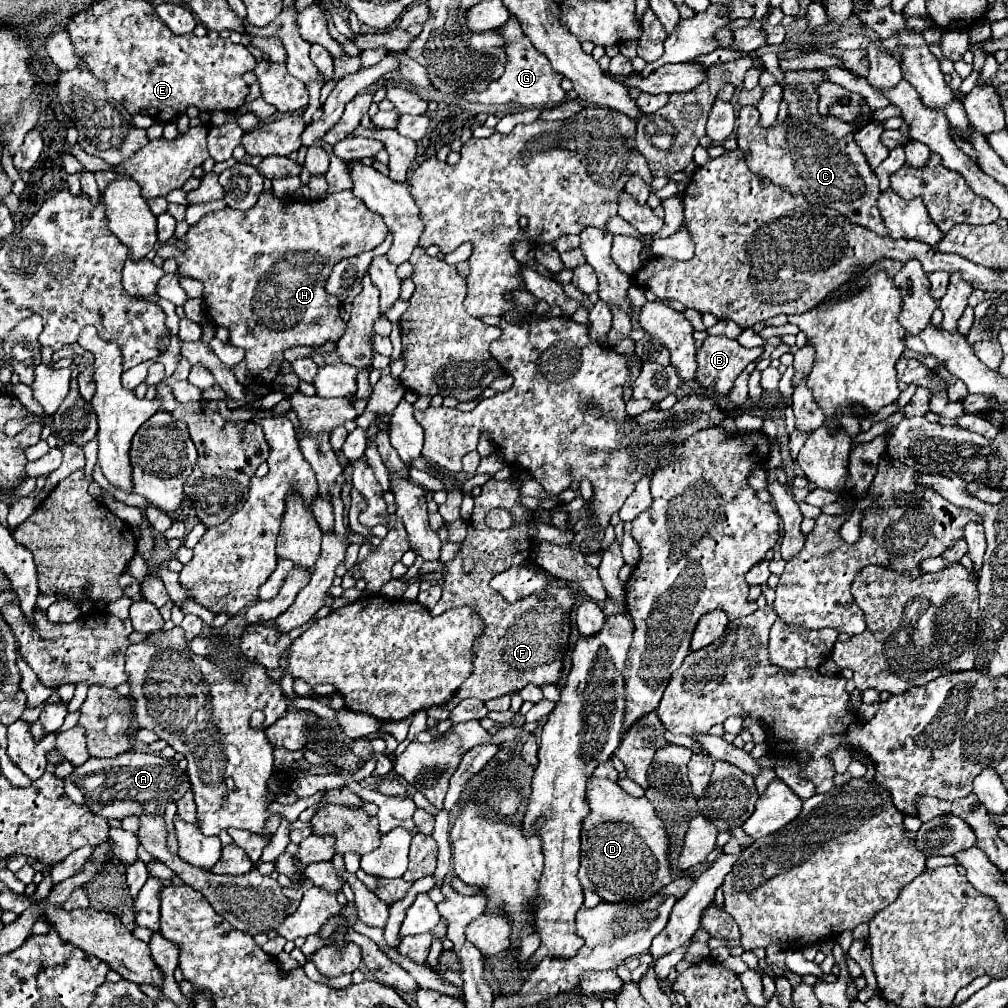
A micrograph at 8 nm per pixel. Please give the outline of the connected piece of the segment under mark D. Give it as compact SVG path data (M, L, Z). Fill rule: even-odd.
M589 777L585 795L591 813L581 827L581 867L583 889L595 891L609 903L633 903L653 897L673 881L665 825L657 819L647 797L633 797L615 781Z

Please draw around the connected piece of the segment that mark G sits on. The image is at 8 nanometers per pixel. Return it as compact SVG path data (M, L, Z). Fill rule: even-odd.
M511 17L509 23L501 29L497 29L503 39L507 41L507 65L505 65L505 73L499 81L489 83L489 87L481 93L477 91L467 91L463 95L463 99L467 101L475 101L475 103L489 103L489 105L501 105L501 103L521 103L525 107L557 107L565 101L565 91L561 89L561 79L557 77L557 71L551 69L549 59L545 55L541 55L533 43L527 39L527 35L523 35L521 25L517 25L517 19Z

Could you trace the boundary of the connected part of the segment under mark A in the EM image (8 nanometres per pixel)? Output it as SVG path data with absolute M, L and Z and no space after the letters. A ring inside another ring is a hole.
M129 753L119 755L117 759L89 759L81 767L77 767L69 777L65 777L65 793L73 803L87 805L89 811L101 815L105 819L123 819L127 815L141 815L141 811L157 811L161 807L165 811L169 801L179 801L185 795L185 783L189 783L187 773L179 769L173 759L163 759L155 753Z

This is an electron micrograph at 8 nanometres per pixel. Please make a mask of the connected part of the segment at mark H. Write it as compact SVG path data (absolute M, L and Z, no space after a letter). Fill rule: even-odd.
M271 191L263 193L263 207L255 205L247 211L237 209L221 209L205 215L197 225L193 225L183 241L187 243L187 251L179 253L177 247L163 245L157 255L161 259L177 259L179 273L185 277L193 277L205 285L205 305L209 315L217 327L227 327L231 337L229 341L237 347L245 349L245 363L251 375L261 381L273 385L279 375L285 379L283 393L289 397L297 391L299 379L295 373L281 373L283 351L297 345L321 347L327 341L337 343L337 339L345 333L345 321L339 317L341 301L325 291L325 281L331 275L331 269L341 259L361 255L365 251L375 249L387 237L387 227L381 215L369 211L361 199L357 199L351 191L331 193L321 201L283 201L275 197Z

